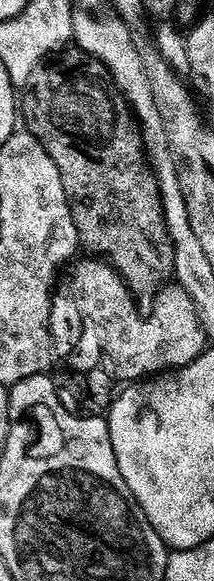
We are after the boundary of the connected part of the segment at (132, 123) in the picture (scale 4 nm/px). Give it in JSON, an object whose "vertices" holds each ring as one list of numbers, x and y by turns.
{"vertices":[[77,48,63,49,60,56,39,66,38,70,32,72,32,76,26,81,25,87,20,94,20,118,24,126,26,122,25,129,28,133,36,136,36,140,40,140,40,144,46,149,48,156,52,156,56,168,60,168,60,180,64,184,64,192,70,205,72,220,76,224,79,243,85,249,87,246,94,253,91,255,109,262,113,266,114,271,126,281,126,286,139,303,145,304,145,302,150,301,150,303,153,303,159,297,164,284,169,283,174,278,174,245,170,239,168,224,166,223,166,213,162,207,162,187,158,184,158,175,155,167,152,165,152,162,149,162,151,159,148,157,146,140,142,137,142,128,138,124,138,119,128,109,125,101,119,100,116,97,115,91,112,89,110,73,107,72,105,64,103,62,95,62,83,50]]}

